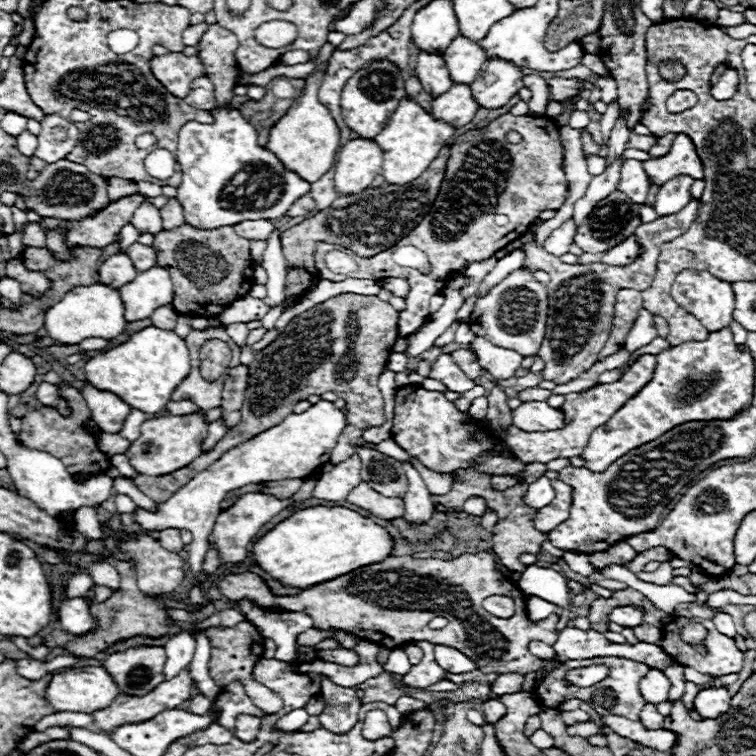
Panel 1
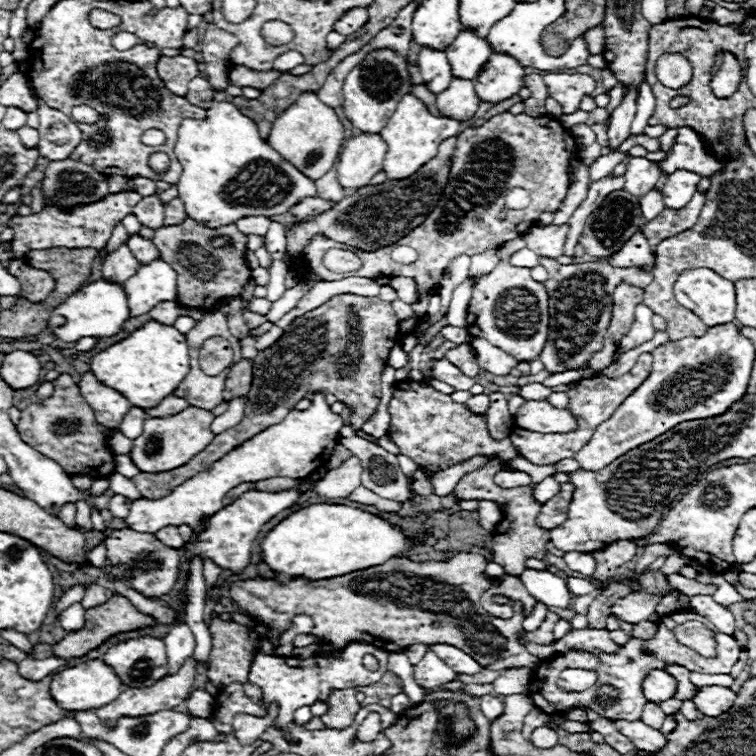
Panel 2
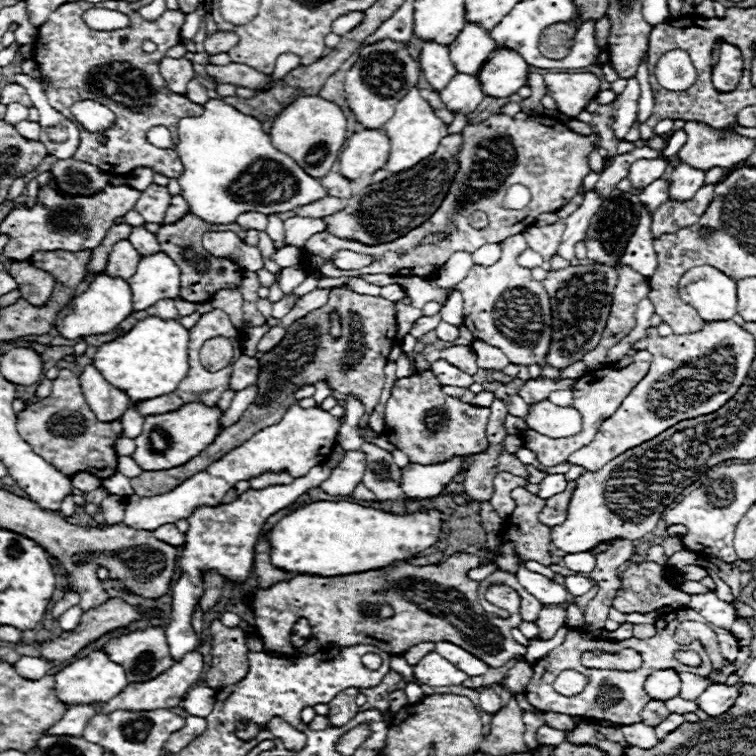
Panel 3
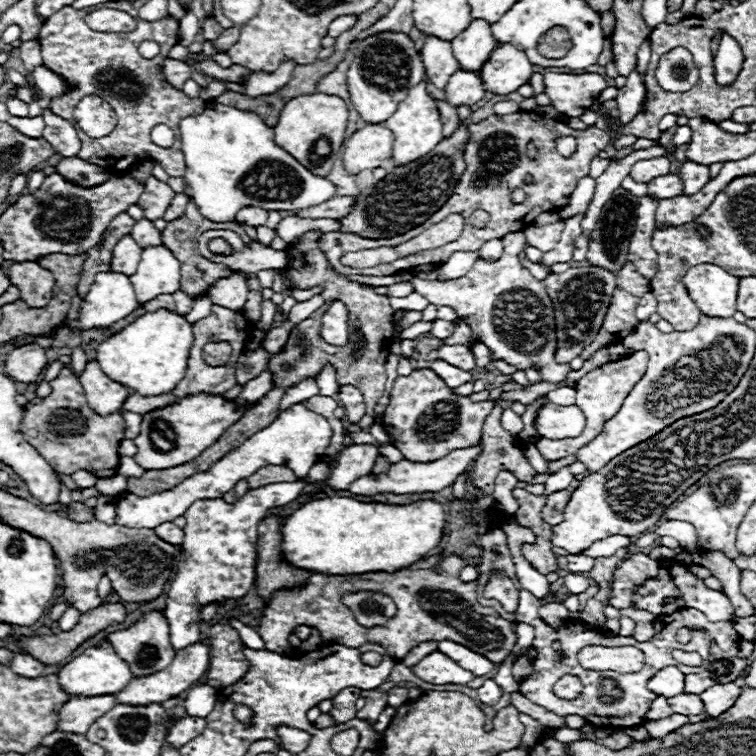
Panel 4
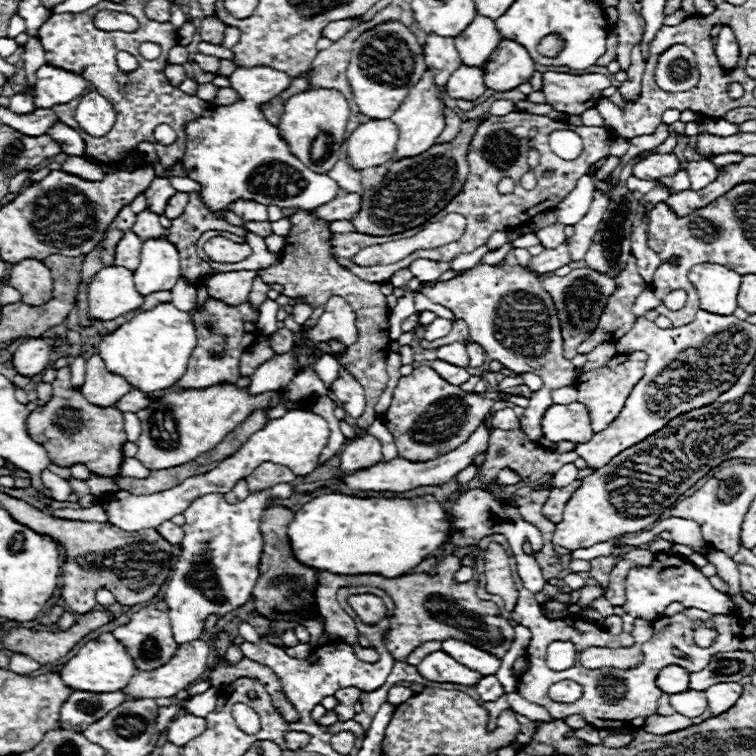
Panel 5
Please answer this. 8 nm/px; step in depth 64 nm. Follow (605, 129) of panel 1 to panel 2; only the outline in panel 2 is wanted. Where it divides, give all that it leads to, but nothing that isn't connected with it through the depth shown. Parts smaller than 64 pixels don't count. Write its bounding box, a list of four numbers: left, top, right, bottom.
[606,83,624,115]

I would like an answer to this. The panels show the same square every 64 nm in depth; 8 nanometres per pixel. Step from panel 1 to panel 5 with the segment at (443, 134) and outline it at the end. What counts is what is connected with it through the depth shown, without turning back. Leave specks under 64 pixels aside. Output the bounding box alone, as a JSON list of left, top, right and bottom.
[392,70,446,158]

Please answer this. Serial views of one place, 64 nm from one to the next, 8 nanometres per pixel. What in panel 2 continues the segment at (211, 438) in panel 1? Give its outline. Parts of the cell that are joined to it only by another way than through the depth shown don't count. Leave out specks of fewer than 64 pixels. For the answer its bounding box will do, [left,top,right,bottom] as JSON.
[212,396,248,434]

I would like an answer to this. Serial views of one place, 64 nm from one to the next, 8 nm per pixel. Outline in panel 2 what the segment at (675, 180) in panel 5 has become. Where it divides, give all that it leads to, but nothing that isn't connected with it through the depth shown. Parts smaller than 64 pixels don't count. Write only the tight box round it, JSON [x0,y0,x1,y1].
[640,188,664,220]

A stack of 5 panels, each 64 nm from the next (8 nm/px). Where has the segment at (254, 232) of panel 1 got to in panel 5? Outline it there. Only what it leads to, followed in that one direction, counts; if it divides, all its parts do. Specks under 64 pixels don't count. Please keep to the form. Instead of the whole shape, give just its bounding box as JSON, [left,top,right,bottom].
[232,200,268,222]

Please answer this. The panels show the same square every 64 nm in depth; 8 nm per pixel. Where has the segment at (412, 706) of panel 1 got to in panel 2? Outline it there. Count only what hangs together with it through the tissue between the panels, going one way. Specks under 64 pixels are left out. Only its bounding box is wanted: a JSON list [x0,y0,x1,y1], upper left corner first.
[392,692,414,714]

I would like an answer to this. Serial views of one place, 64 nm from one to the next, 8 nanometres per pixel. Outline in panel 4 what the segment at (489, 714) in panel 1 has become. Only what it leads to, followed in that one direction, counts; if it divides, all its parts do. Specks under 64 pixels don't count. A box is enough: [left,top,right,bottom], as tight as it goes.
[478,678,502,704]

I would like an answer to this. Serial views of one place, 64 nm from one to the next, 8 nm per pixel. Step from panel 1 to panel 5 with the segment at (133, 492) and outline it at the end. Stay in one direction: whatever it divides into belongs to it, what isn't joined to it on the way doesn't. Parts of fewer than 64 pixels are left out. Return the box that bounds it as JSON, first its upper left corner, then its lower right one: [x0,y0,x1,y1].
[86,474,118,496]

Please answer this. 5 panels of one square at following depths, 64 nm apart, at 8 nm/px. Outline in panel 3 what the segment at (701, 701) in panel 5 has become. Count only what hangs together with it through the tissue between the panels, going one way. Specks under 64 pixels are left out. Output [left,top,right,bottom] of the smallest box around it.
[666,696,698,714]

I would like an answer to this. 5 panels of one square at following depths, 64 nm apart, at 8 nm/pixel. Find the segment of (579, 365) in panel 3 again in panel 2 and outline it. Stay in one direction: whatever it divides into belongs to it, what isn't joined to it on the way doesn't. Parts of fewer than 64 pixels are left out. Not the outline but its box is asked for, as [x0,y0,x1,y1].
[542,366,586,388]

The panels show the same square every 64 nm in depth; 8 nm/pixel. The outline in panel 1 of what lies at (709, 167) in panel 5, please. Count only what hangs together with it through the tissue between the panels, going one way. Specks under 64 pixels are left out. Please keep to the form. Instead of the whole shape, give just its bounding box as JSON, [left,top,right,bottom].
[654,174,694,216]

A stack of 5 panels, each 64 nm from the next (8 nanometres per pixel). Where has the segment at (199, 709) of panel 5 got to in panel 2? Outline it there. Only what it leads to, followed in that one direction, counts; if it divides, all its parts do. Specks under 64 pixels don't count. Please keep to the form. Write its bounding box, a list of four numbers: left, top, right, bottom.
[186,690,214,718]

